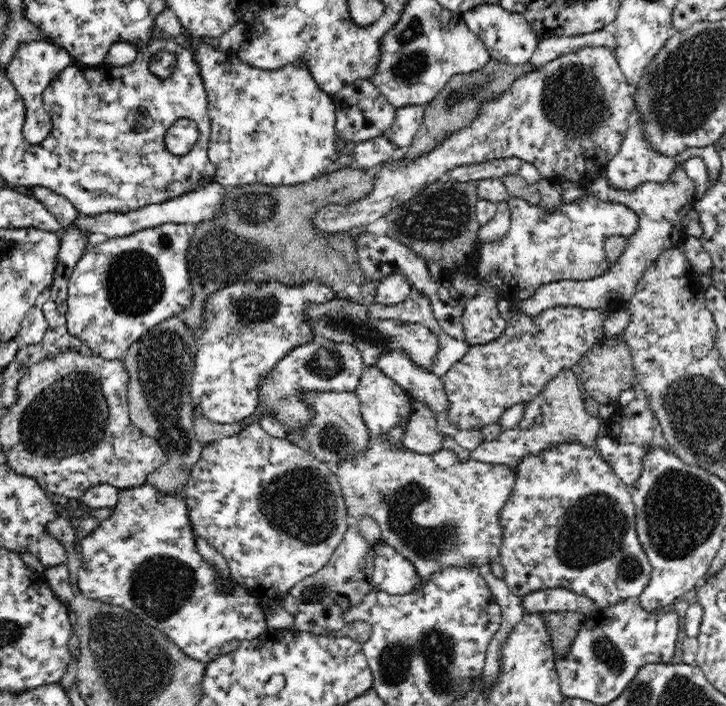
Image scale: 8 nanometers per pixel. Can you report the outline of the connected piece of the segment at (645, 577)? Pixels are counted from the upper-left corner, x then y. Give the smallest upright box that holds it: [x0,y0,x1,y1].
[495,441,653,611]

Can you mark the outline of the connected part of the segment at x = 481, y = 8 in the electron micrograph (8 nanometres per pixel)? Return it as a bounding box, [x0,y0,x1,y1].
[462,3,539,65]

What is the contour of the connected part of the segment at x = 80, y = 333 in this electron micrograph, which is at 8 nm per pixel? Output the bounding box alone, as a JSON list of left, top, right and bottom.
[66,223,194,359]

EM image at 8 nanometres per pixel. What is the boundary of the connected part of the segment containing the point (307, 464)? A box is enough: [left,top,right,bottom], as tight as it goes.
[183,421,351,600]

